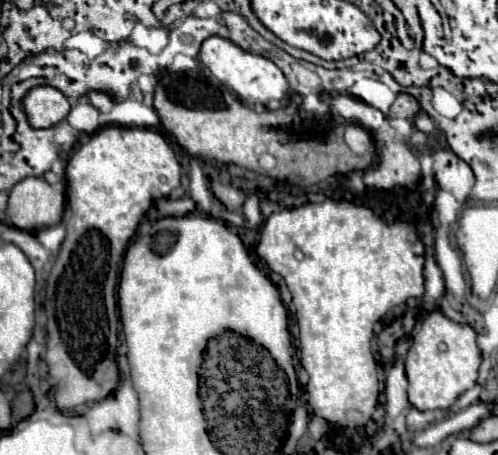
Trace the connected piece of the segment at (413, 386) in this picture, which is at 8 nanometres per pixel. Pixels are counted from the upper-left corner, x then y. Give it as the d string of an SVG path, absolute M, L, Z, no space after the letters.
M432 311L414 335L414 343L406 357L406 375L410 381L408 401L418 411L452 407L464 391L476 385L480 363L482 357L476 345L474 329L470 325L450 321L440 311Z

